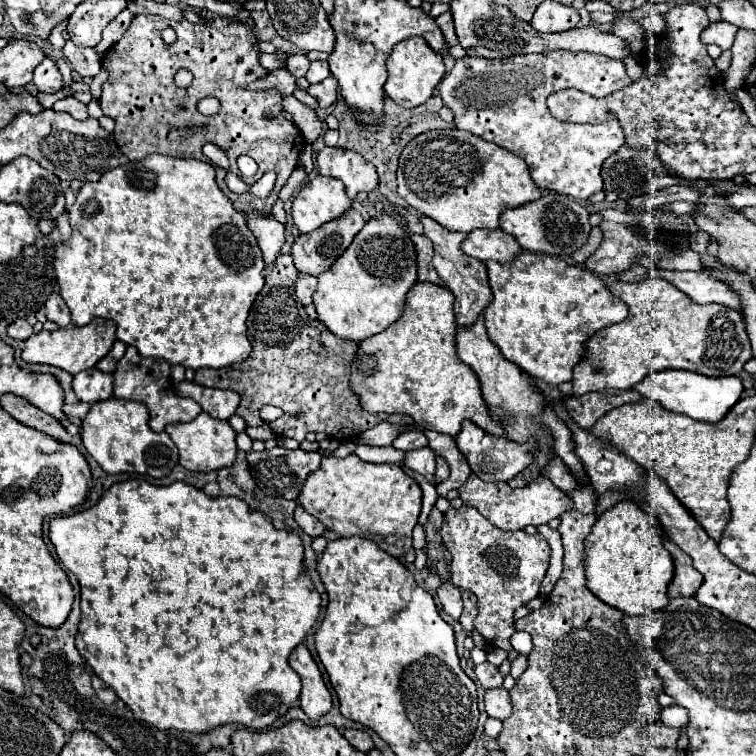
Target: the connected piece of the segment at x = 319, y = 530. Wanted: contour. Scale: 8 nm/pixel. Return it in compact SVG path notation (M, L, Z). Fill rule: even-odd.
M302 505L296 507L296 511L294 511L294 521L296 521L296 523L302 527L302 531L306 531L310 537L318 537L318 535L322 535L324 529L326 529L316 517L312 517L310 513L306 513L306 509L304 509Z

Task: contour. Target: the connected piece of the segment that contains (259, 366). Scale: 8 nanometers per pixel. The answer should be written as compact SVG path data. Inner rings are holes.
M278 255L248 317L248 339L252 345L248 361L226 369L198 369L194 381L238 391L242 399L238 415L248 425L264 423L276 435L292 437L300 443L310 431L326 433L338 441L350 441L380 421L380 415L368 413L358 405L356 395L348 387L350 365L358 343L332 335L318 319L308 317L304 305L300 305L300 299L294 295L296 277L298 271L292 263L292 255ZM264 405L280 407L284 415L266 423L260 417Z

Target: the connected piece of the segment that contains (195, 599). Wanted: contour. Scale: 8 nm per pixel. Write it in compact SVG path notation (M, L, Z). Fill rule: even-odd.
M128 479L114 483L94 507L76 515L54 517L50 521L50 541L54 543L56 555L64 567L68 567L78 577L82 591L82 621L76 633L76 647L94 673L132 709L136 719L152 723L160 731L178 729L196 735L204 735L226 723L242 723L250 729L266 729L298 701L302 681L288 665L288 655L304 641L312 625L316 625L320 613L320 595L304 573L304 547L294 531L276 529L264 513L252 511L238 497L208 497L184 481L176 481L168 487L156 487L146 481Z

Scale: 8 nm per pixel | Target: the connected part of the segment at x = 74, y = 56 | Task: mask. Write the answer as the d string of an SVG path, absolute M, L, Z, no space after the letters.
M70 39L66 41L62 53L68 57L72 69L82 75L82 77L94 77L100 73L102 65L100 65L100 57L92 47L76 47Z

